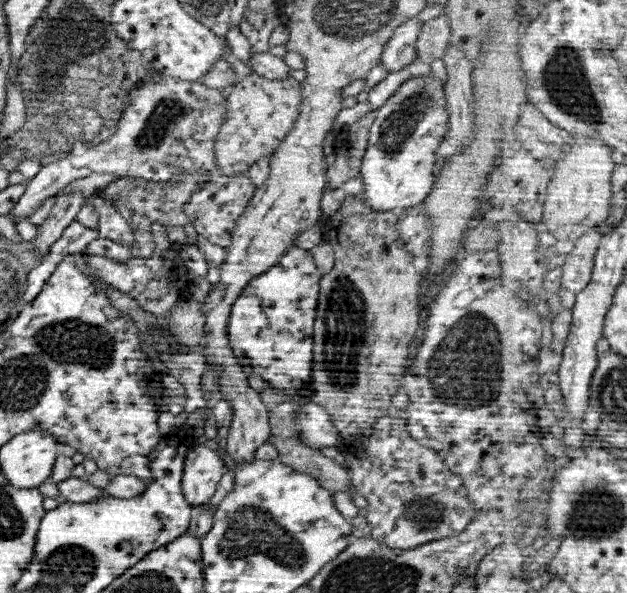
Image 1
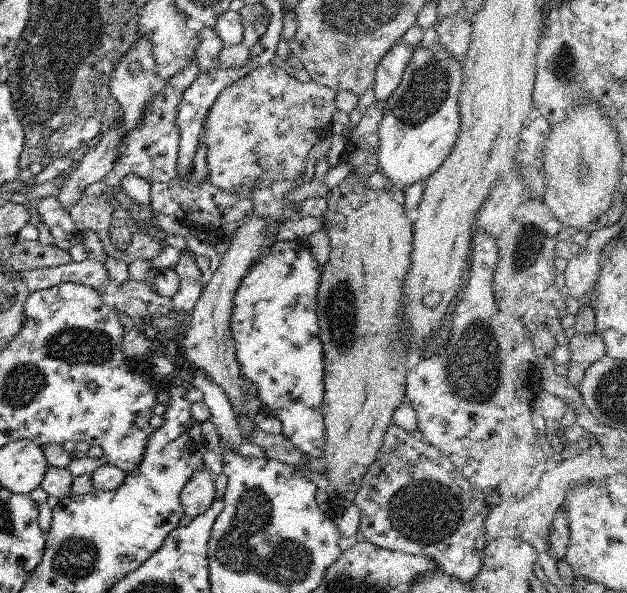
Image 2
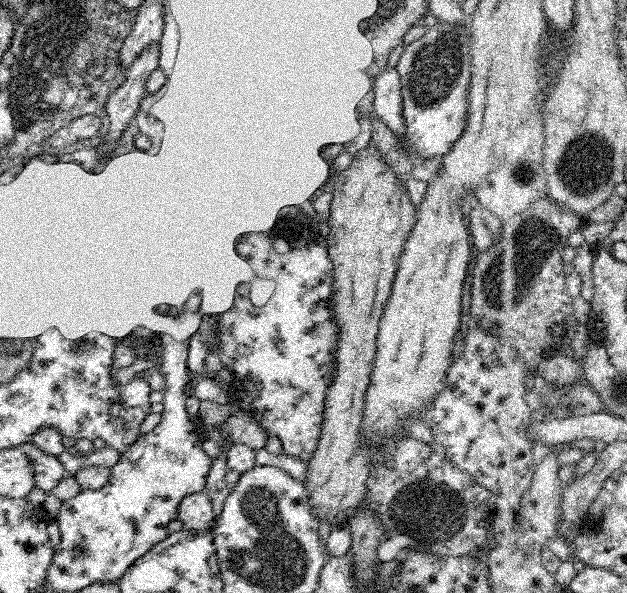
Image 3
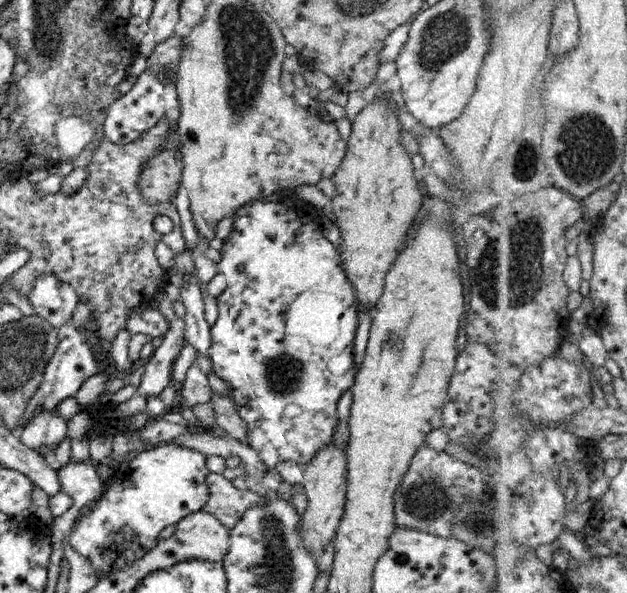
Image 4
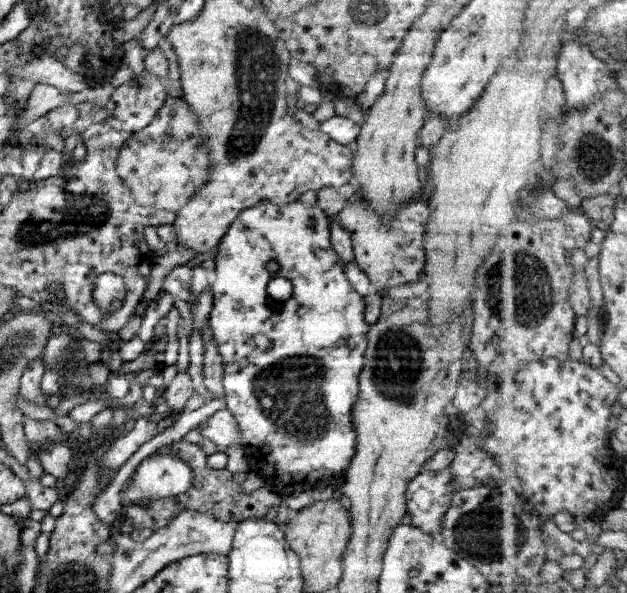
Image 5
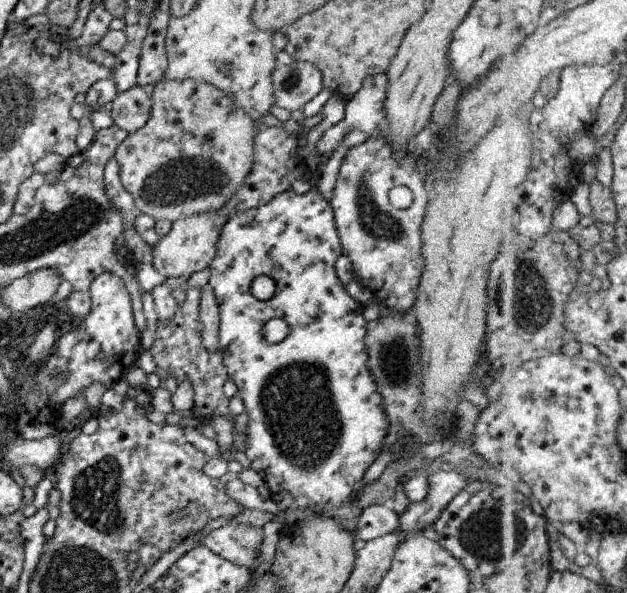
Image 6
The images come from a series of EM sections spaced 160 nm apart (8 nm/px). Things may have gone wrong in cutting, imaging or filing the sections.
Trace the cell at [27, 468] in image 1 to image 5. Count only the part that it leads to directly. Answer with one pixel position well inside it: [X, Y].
[0, 487]

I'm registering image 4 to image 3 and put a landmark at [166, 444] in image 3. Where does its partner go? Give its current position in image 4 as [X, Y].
[170, 455]

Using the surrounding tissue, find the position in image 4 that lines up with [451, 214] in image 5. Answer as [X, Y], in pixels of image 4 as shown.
[447, 203]

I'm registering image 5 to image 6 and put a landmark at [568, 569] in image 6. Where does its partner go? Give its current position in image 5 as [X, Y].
[568, 569]

